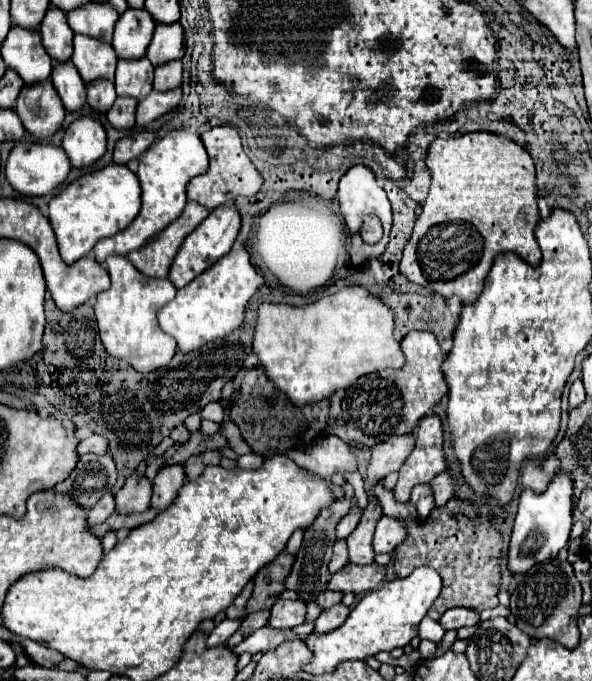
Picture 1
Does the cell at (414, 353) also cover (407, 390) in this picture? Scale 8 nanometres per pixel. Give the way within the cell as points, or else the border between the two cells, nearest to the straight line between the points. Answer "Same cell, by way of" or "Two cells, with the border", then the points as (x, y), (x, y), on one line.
Same cell, by way of (413, 372)

